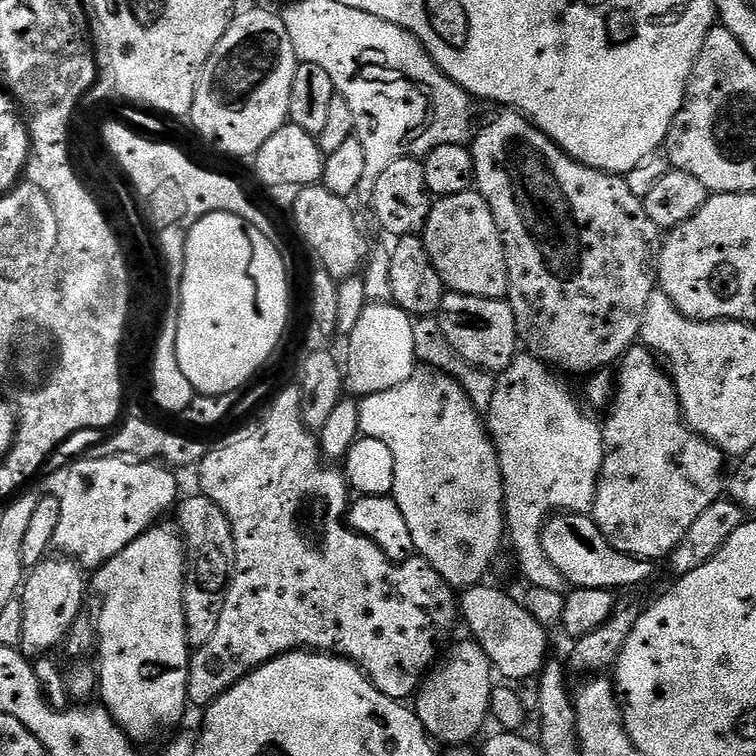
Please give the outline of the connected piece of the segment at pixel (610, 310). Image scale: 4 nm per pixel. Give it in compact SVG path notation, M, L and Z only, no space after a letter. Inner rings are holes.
M500 110L493 120L479 125L478 131L471 137L470 147L474 158L476 171L475 191L490 206L490 214L494 214L494 222L500 231L504 243L506 262L508 263L508 295L509 306L514 310L516 335L519 343L526 347L527 355L536 356L553 369L561 373L584 372L591 374L601 370L608 370L624 356L628 349L640 340L642 318L646 318L646 305L658 290L658 273L660 271L660 246L662 243L662 229L650 222L646 215L644 202L641 197L630 191L627 179L614 172L603 172L597 168L578 162L570 154L566 154L540 128L532 123L529 117L519 110Z

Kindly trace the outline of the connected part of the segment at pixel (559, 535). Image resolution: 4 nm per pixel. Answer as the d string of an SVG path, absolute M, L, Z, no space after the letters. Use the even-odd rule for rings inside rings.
M588 514L553 515L544 525L542 550L546 550L546 558L554 562L554 570L558 570L572 588L615 593L616 588L636 588L646 583L657 568L653 561L614 550Z

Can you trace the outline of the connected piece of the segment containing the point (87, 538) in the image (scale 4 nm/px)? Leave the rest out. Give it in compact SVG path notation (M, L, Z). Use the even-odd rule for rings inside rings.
M114 456L108 458L81 458L68 472L64 480L64 492L59 493L62 515L58 518L58 530L52 539L58 549L65 548L69 557L75 558L81 569L95 570L110 558L117 556L130 542L137 540L143 532L153 527L154 522L168 507L177 503L176 476L160 462L137 462L132 458Z

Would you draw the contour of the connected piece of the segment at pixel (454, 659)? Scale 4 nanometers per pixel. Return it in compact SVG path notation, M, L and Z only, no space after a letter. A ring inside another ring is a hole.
M453 643L453 648L449 647L439 663L425 676L424 683L414 697L416 717L433 741L441 745L444 743L444 746L471 745L472 739L479 734L484 719L487 721L490 716L494 687L493 665L478 643L469 643Z

